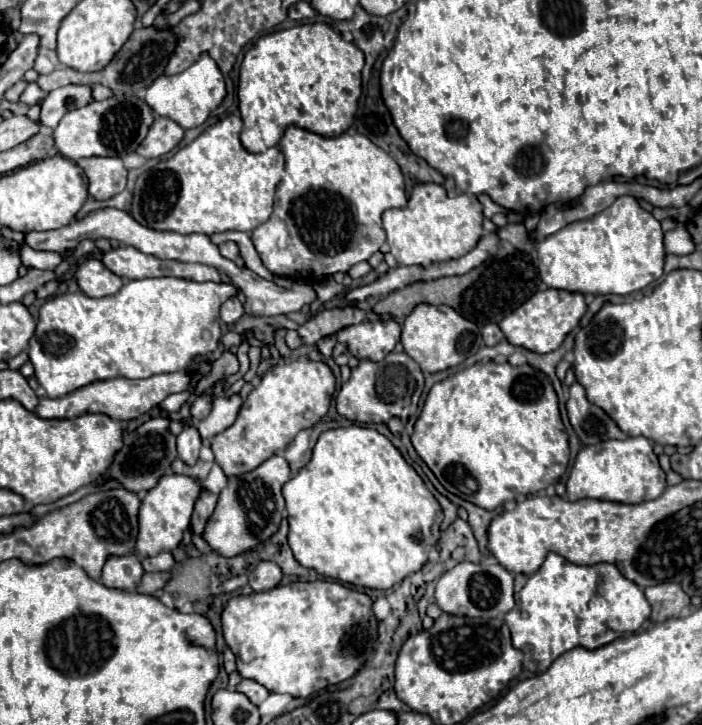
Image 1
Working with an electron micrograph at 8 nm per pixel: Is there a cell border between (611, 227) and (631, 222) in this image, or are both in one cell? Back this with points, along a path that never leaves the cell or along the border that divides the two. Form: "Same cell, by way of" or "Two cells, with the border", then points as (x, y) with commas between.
Same cell, by way of (624, 212), (633, 209)

